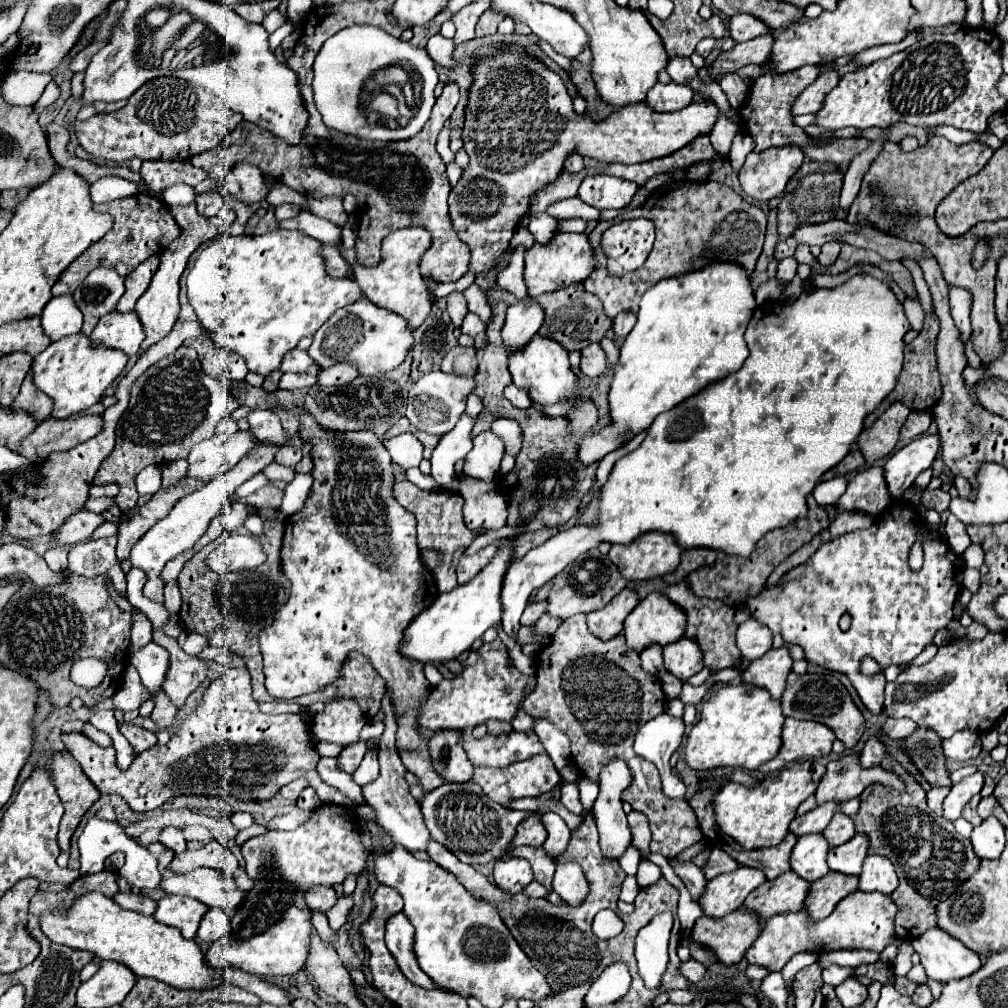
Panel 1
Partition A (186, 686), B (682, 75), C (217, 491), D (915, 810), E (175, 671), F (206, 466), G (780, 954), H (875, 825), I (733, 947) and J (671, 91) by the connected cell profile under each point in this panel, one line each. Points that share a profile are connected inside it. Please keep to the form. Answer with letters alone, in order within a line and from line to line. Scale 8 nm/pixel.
A E
B
C
D H
F
G
I
J

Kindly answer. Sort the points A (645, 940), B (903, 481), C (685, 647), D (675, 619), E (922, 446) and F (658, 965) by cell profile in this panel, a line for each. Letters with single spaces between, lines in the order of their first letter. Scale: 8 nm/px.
A F
B E
C
D

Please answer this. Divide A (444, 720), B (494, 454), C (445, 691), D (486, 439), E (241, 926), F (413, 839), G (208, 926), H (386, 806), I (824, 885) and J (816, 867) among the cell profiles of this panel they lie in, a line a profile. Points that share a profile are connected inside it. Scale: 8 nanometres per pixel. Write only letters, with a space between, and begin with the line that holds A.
A C
B D
E
F H
G
I
J

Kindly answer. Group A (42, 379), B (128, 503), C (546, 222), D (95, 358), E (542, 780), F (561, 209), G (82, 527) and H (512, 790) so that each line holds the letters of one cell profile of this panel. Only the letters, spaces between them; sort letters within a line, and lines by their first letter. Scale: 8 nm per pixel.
A D
B
C
E H
F
G

